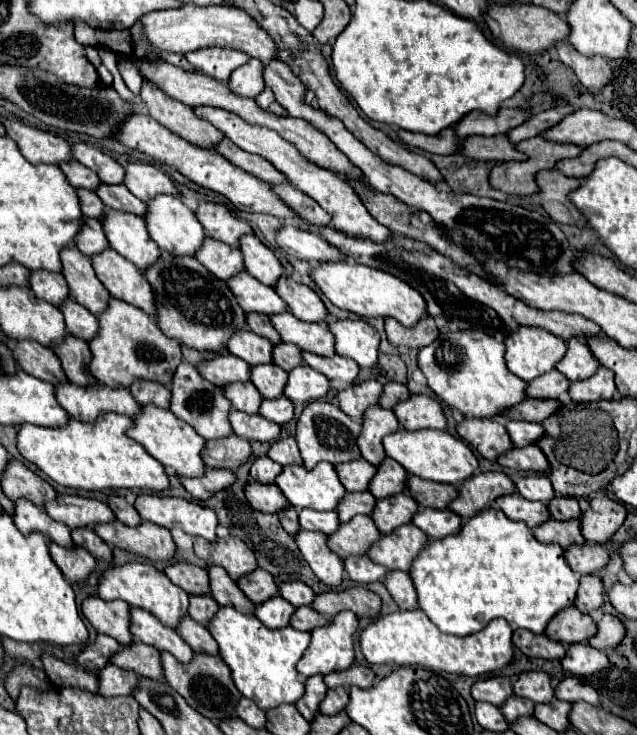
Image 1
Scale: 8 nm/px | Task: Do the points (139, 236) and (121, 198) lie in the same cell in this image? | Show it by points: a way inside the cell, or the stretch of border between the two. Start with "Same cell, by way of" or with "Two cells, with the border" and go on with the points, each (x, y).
Two cells, with the border (106, 208), (114, 209), (118, 212), (134, 213), (139, 217), (145, 218)

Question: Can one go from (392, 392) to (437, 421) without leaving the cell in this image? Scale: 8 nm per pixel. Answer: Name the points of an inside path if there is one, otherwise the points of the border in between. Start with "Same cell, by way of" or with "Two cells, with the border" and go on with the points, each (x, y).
Two cells, with the border (393, 410), (396, 407), (396, 404), (399, 404), (401, 403), (401, 401), (404, 400), (407, 401), (407, 399), (411, 398), (412, 394)

